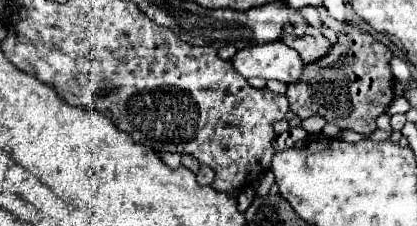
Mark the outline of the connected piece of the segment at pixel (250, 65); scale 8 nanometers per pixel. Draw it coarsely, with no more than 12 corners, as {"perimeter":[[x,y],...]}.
{"perimeter":[[284,43],[246,47],[232,65],[246,79],[298,83],[300,55]]}

